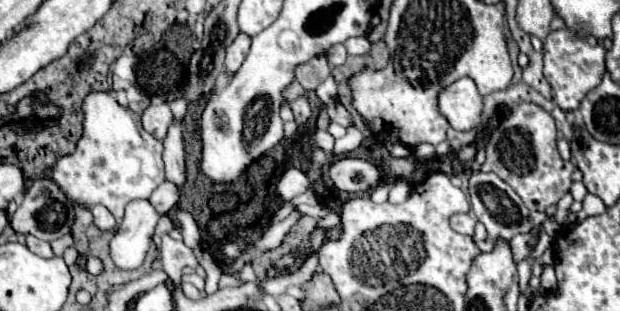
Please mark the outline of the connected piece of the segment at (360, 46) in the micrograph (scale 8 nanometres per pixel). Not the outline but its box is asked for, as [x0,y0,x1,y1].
[346,37,370,55]

